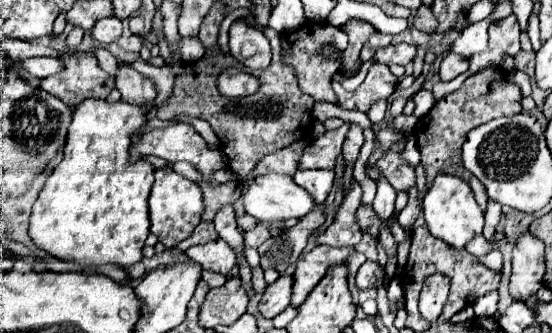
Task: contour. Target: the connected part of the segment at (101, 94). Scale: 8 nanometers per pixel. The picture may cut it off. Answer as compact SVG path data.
M64 54L62 56L64 62L64 72L56 74L56 76L48 76L40 82L40 88L44 88L46 92L50 92L52 96L60 98L64 104L68 106L78 106L80 102L88 100L88 98L106 98L112 88L114 88L114 78L108 76L100 66L94 54Z

